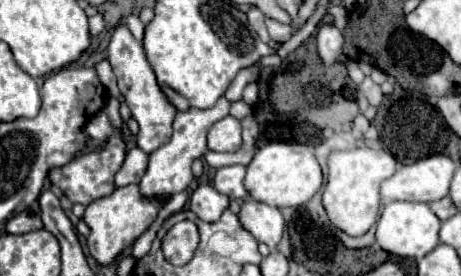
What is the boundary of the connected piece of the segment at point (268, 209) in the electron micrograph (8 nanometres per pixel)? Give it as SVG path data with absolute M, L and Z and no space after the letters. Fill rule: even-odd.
M257 200L243 202L239 220L243 228L247 228L257 242L265 242L269 250L275 250L283 238L285 220L281 210L275 206L267 206Z

